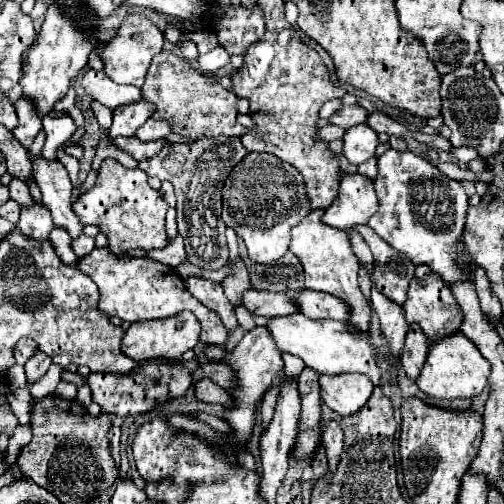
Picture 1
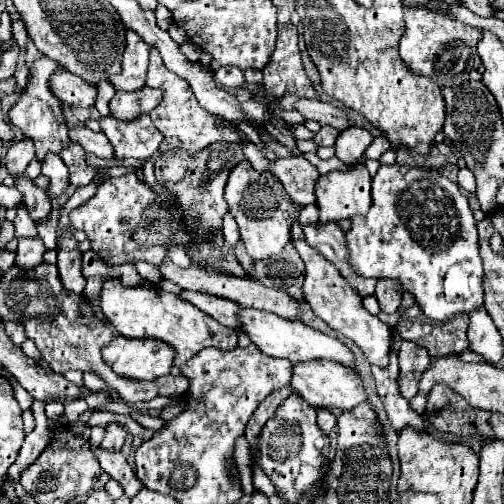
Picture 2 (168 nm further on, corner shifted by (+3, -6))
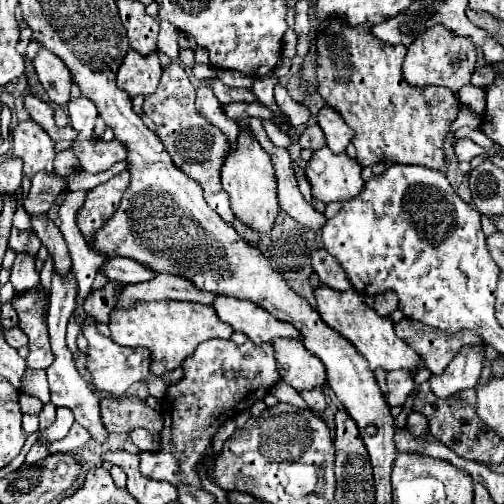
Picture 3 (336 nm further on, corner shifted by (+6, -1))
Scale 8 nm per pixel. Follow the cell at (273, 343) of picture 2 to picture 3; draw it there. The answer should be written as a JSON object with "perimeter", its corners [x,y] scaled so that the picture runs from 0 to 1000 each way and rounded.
{"perimeter":[[[437,585],[421,601],[429,625],[464,649],[464,657],[476,657],[496,669],[508,685],[536,681],[548,669],[583,669],[595,673],[595,661],[575,641],[556,641],[552,633],[540,633],[532,617],[512,609],[500,597]]]}

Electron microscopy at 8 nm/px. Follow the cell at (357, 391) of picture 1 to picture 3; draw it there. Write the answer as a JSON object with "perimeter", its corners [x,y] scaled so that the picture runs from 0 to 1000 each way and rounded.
{"perimeter":[[[544,673],[540,688],[548,728],[563,760],[591,776],[639,768],[647,760],[647,732],[639,716],[619,704],[595,673]]]}

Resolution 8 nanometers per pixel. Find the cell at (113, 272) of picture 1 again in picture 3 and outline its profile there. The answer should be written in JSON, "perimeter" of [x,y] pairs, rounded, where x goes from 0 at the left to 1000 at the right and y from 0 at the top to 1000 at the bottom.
{"perimeter":[[[317,597],[317,601],[274,601],[254,617],[222,617],[218,633],[222,673],[250,688],[286,688],[298,696],[298,740],[321,748],[333,736],[357,728],[401,677],[413,673],[456,673],[464,661],[452,641],[429,633],[417,605],[361,601],[361,597]]]}

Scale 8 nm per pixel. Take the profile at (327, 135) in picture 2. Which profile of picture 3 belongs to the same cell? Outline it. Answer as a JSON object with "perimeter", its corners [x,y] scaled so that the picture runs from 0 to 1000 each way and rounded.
{"perimeter":[[[611,248],[607,260],[603,260],[603,264],[595,268],[595,276],[591,276],[591,288],[595,288],[599,296],[619,296],[619,300],[627,300],[627,296],[635,296],[635,292],[647,288],[647,276],[643,276],[643,264],[635,260],[631,248]]]}

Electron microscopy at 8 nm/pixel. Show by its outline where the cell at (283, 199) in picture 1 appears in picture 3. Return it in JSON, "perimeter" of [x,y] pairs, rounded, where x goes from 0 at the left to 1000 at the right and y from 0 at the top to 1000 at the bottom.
{"perimeter":[[[476,256],[468,296],[456,300],[456,308],[444,319],[440,331],[440,371],[456,391],[460,419],[468,431],[476,431],[488,446],[516,462],[532,462],[544,446],[544,435],[552,427],[552,387],[548,387],[548,355],[544,355],[544,331],[536,323],[532,304],[516,292],[508,272],[496,256]]]}

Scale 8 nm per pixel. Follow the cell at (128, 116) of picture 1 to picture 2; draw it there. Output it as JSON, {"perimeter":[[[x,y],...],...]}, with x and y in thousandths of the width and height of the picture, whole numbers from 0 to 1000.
{"perimeter":[[[284,171],[276,183],[228,183],[228,190],[216,202],[220,226],[232,238],[256,242],[276,230],[288,230],[308,214],[319,198],[319,183]]]}

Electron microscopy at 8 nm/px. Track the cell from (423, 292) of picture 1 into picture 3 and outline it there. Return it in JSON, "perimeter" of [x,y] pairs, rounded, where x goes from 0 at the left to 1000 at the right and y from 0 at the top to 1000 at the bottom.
{"perimeter":[[[798,633],[786,641],[786,665],[810,685],[817,685],[825,696],[841,704],[841,728],[853,732],[861,744],[881,740],[889,720],[909,704],[909,696],[921,685],[952,685],[960,688],[960,677],[946,659],[921,655],[905,663],[887,663],[865,657],[841,641],[817,633]]]}

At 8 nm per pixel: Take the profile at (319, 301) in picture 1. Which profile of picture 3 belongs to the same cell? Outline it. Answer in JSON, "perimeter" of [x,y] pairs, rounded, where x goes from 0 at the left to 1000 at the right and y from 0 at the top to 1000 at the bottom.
{"perimeter":[[[246,510],[210,514],[194,530],[194,538],[202,538],[214,558],[238,558],[238,562],[278,562],[278,558],[294,558],[310,550],[290,530],[278,530],[278,522],[262,514],[246,514]]]}

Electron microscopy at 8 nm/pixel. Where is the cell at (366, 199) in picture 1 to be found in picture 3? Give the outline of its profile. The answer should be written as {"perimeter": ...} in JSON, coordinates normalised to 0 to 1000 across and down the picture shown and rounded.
{"perimeter":[[[651,292],[623,300],[603,331],[619,387],[639,403],[702,395],[722,371],[714,339],[718,331],[706,315],[687,304],[667,308]]]}

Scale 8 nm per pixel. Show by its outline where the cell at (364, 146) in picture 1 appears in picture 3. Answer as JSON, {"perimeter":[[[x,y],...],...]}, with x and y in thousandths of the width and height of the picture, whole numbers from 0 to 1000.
{"perimeter":[[[643,212],[627,228],[627,240],[631,240],[635,256],[647,268],[651,292],[663,304],[679,304],[687,296],[687,288],[694,284],[694,276],[698,276],[698,256],[687,252],[679,228],[671,228],[671,220],[663,220],[659,212]]]}

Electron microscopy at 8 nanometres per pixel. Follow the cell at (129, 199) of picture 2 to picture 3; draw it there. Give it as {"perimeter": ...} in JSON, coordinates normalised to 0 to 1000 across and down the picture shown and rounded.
{"perimeter":[[[254,339],[222,351],[214,363],[202,363],[175,379],[167,411],[155,423],[155,450],[175,478],[175,466],[190,462],[190,450],[202,450],[238,407],[238,395],[254,371]]]}

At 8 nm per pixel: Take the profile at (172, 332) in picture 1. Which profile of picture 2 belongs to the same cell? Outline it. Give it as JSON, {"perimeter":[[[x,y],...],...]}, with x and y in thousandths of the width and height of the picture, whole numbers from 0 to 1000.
{"perimeter":[[[228,667],[212,690],[204,690],[204,714],[240,746],[272,754],[308,754],[339,738],[347,714],[347,690],[308,671],[244,671]]]}

